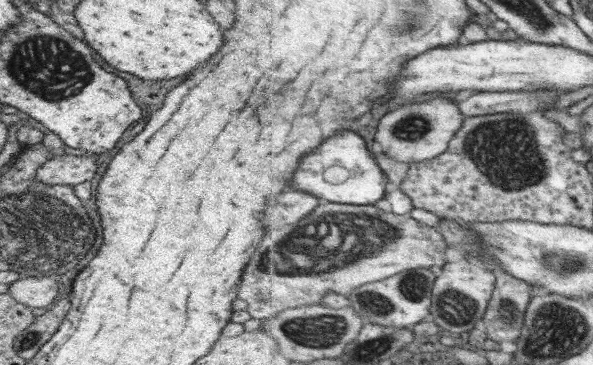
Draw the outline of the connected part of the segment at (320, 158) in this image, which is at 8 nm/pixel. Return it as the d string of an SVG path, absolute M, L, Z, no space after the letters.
M344 130L344 134L336 134L336 138L330 138L316 150L316 154L308 154L300 166L300 174L296 174L296 182L304 192L310 192L314 196L320 196L324 202L357 205L375 205L387 197L391 184L386 185L385 170L372 156L366 140L352 132Z

